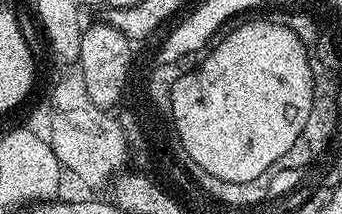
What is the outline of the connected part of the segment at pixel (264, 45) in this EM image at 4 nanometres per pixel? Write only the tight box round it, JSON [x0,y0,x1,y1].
[172,20,314,183]

